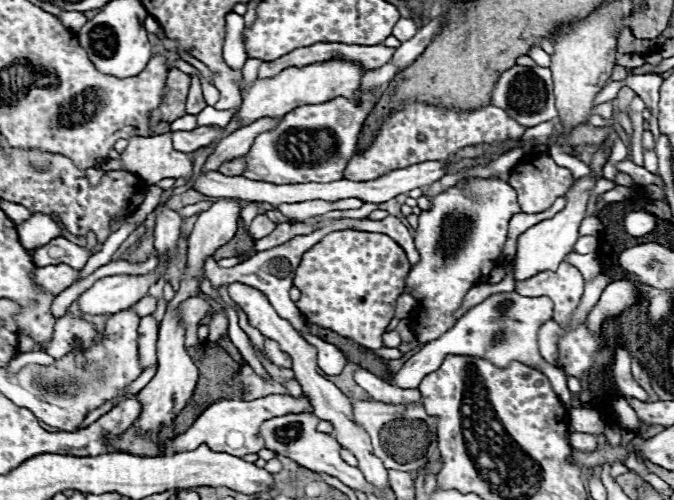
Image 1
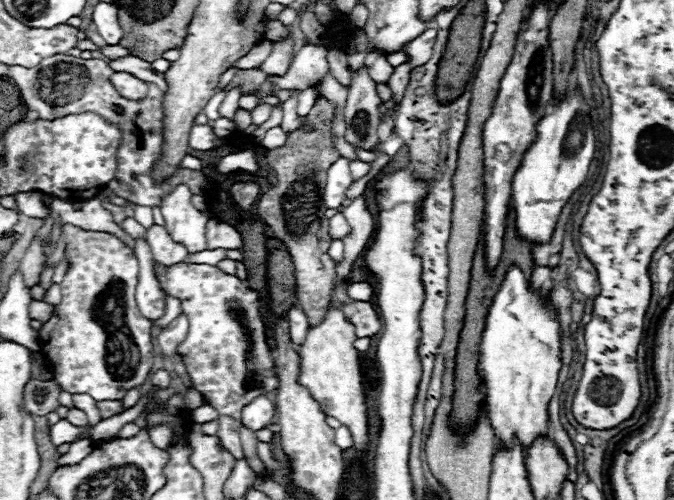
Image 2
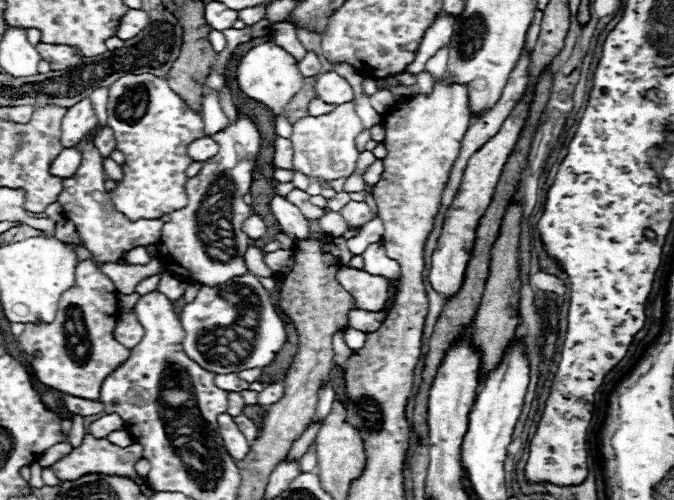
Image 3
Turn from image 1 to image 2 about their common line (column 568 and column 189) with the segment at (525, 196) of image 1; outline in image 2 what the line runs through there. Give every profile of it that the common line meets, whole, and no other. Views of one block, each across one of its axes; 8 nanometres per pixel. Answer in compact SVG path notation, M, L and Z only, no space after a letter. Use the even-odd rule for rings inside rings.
M66 54L44 58L38 66L32 66L32 68L8 66L8 70L26 106L38 110L44 120L54 120L60 116L80 114L80 112L96 112L106 120L110 120L112 124L122 126L120 152L116 154L116 176L106 184L106 188L114 190L124 200L130 200L140 206L160 206L162 198L168 196L178 184L188 184L192 194L202 194L208 188L208 180L202 172L192 172L184 168L180 168L180 174L176 172L172 178L168 178L162 184L156 184L152 180L150 170L152 170L152 164L160 158L160 150L162 150L164 114L162 114L162 92L158 86L152 84L144 100L122 98L110 84L110 76L114 70L108 66L108 62L98 58L82 60Z

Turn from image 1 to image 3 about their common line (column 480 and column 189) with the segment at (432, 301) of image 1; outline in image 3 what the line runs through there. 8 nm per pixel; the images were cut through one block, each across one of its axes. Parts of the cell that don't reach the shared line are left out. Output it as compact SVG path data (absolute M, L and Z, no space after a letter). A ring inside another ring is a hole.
M238 114L236 124L230 124L224 132L218 132L212 138L220 144L218 154L208 158L194 178L186 180L188 204L170 212L170 222L164 224L158 242L160 262L168 272L208 286L222 284L224 280L248 272L244 252L250 246L250 240L242 232L242 224L250 218L252 208L242 200L242 196L250 190L260 152L258 128L244 114Z

